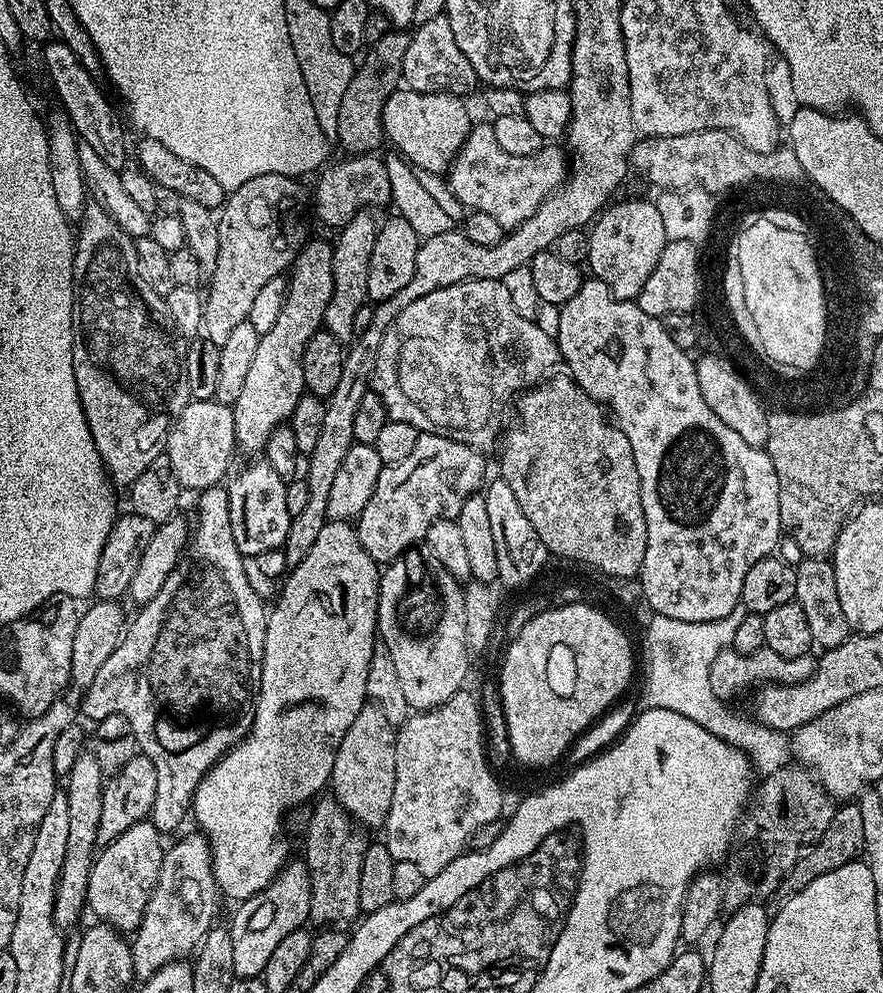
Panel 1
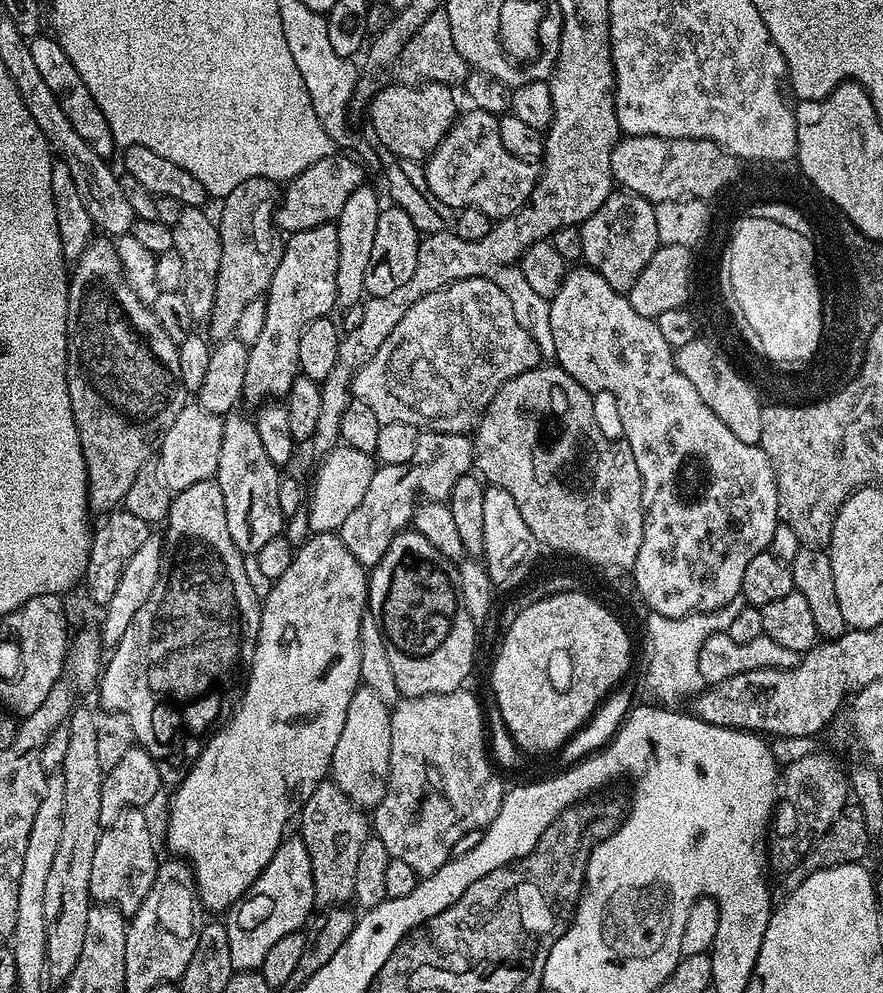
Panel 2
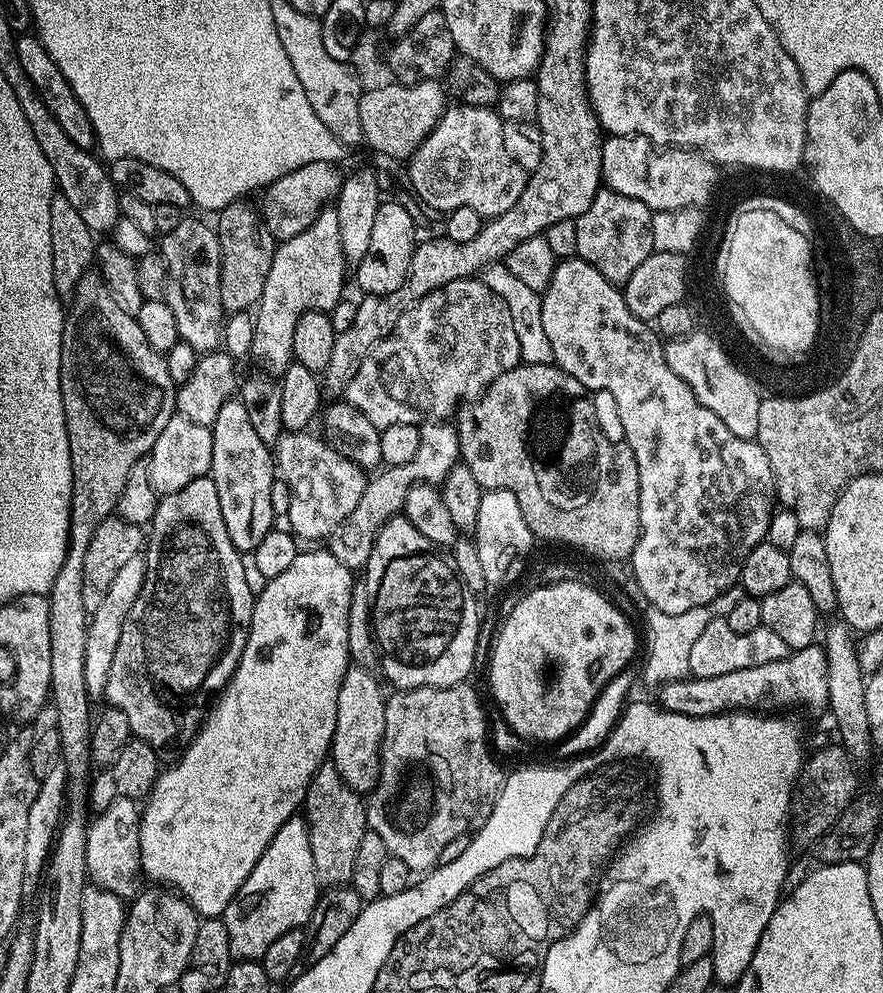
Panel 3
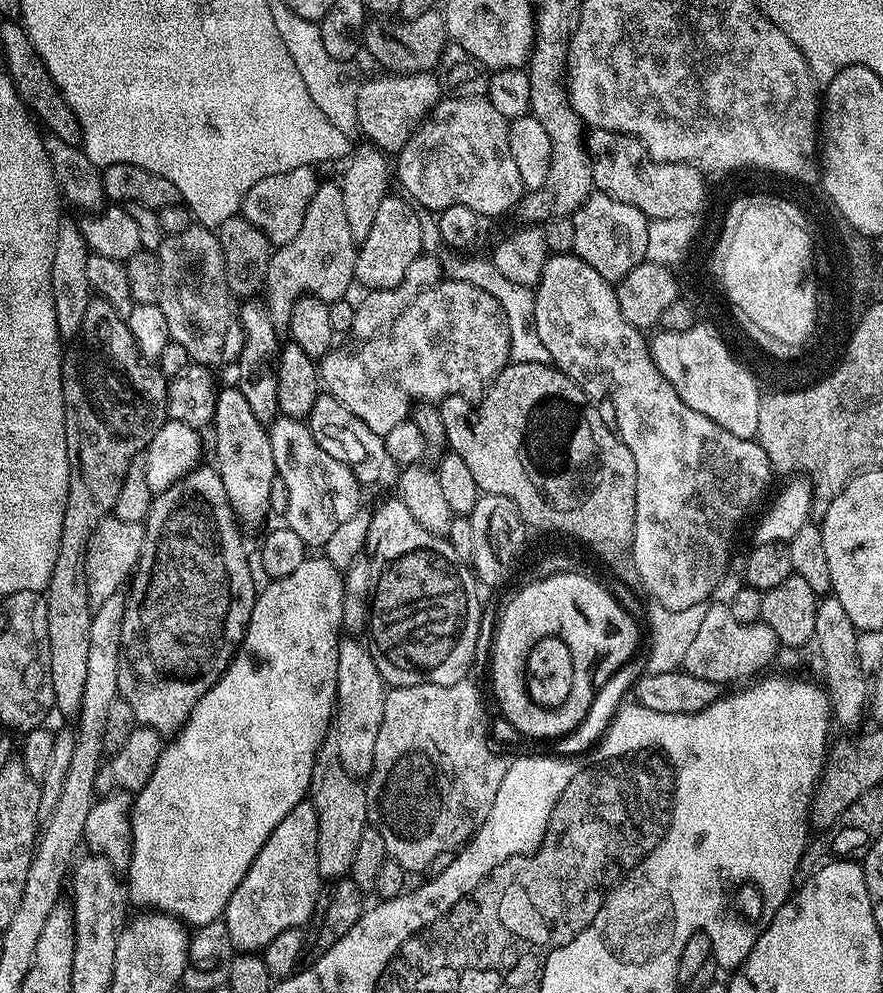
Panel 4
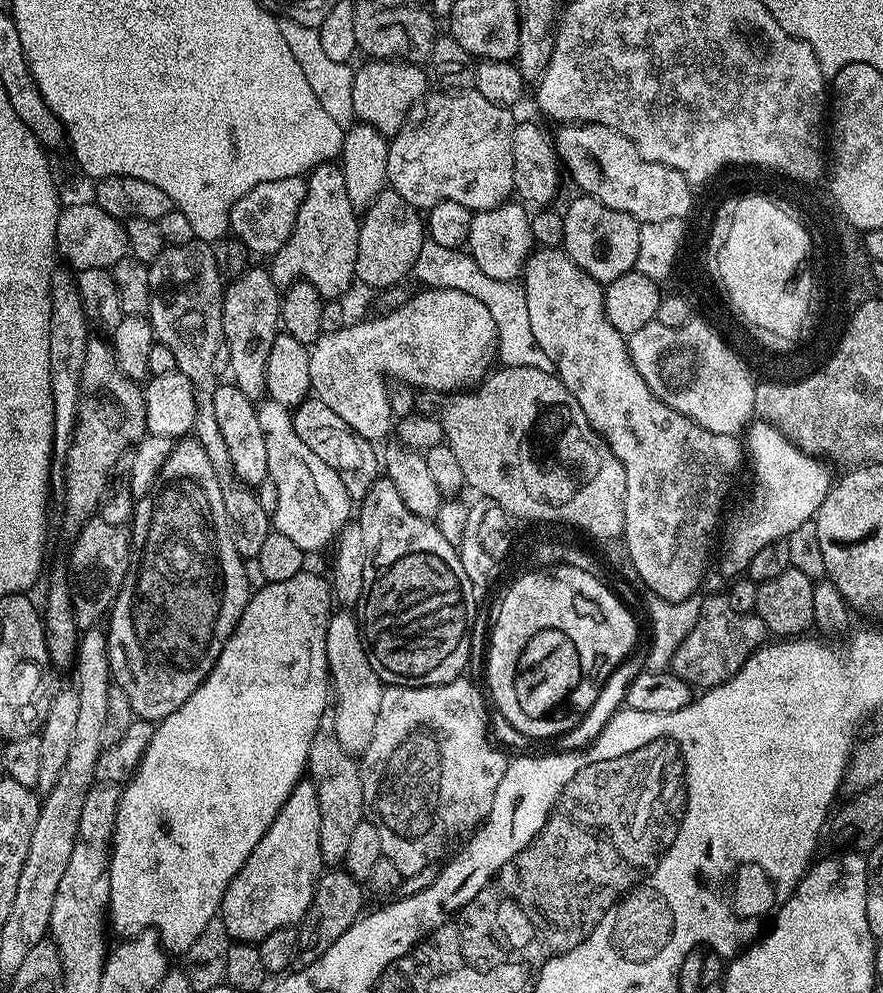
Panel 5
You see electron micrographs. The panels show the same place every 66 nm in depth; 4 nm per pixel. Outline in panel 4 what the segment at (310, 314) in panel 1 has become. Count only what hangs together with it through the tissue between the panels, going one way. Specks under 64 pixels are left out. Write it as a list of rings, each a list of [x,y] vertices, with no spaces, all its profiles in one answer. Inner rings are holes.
[[[325,183],[306,210],[302,230],[271,253],[266,277],[266,311],[272,323],[286,326],[294,306],[303,296],[313,296],[327,305],[345,299],[349,295],[348,287],[354,284],[357,251],[346,222],[346,210],[342,210],[339,183]]]

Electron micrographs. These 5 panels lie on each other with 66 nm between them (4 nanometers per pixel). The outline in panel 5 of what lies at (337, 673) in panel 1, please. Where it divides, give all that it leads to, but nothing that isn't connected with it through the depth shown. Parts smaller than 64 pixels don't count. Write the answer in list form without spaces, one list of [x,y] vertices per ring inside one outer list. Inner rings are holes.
[[[311,570],[294,574],[294,578],[286,578],[286,582],[267,583],[264,588],[251,593],[242,618],[232,631],[232,637],[226,642],[218,662],[210,670],[210,674],[200,683],[198,690],[174,710],[166,719],[156,724],[154,738],[146,746],[146,754],[131,780],[123,785],[116,811],[116,821],[110,841],[108,857],[108,873],[110,874],[110,898],[108,899],[107,919],[110,928],[120,938],[131,938],[140,932],[149,930],[156,933],[161,944],[169,953],[183,954],[194,946],[194,938],[206,930],[208,923],[217,919],[224,890],[230,886],[232,877],[250,858],[254,846],[262,842],[262,834],[270,830],[270,822],[278,818],[278,810],[290,798],[294,786],[305,775],[310,754],[310,738],[314,738],[314,730],[318,730],[318,722],[322,714],[330,706],[330,677],[328,659],[326,658],[326,626],[334,611],[334,597],[327,579],[315,576]]]

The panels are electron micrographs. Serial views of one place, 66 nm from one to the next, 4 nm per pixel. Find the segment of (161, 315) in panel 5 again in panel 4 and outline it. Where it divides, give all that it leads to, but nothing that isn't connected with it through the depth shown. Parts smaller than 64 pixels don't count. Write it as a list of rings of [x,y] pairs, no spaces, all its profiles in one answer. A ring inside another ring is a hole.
[[[190,224],[177,235],[163,237],[156,250],[159,262],[157,304],[166,318],[169,339],[186,350],[189,359],[209,366],[220,358],[224,335],[232,323],[232,302],[225,278],[224,251],[213,229]]]

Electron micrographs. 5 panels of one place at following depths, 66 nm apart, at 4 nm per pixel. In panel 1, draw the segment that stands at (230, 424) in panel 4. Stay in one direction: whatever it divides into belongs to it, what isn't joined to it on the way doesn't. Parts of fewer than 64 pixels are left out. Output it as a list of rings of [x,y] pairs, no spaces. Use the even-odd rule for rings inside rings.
[[[252,458],[249,464],[227,477],[228,505],[230,506],[230,530],[234,530],[234,542],[243,557],[266,554],[266,550],[283,549],[286,534],[290,534],[292,514],[286,508],[287,483],[274,471],[274,466],[263,458]]]

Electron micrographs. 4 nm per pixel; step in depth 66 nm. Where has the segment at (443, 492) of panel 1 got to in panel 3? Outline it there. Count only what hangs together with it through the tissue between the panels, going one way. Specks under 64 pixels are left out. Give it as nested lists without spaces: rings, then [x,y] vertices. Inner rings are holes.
[[[429,422],[419,425],[419,430],[418,454],[414,454],[414,458],[402,466],[385,467],[377,471],[373,475],[377,476],[365,483],[362,498],[358,498],[358,506],[354,506],[354,510],[350,510],[350,514],[346,514],[346,518],[342,518],[331,536],[327,537],[327,551],[332,552],[334,558],[338,558],[338,562],[348,568],[359,570],[367,565],[380,527],[403,509],[404,499],[413,484],[439,485],[460,460],[460,433],[451,423]]]

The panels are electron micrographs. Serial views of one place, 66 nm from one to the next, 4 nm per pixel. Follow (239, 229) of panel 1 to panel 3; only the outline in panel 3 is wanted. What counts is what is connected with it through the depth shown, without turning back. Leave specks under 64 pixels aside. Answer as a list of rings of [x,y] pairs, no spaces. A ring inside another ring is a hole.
[[[237,202],[220,209],[214,227],[221,244],[221,296],[225,313],[255,309],[260,303],[262,286],[266,286],[266,274],[274,262],[277,239],[265,226],[261,213],[248,202]]]

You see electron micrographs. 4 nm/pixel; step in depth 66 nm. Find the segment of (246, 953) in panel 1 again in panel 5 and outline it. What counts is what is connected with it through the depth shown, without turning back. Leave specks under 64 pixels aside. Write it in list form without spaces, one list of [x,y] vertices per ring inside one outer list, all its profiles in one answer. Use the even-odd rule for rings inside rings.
[[[302,778],[294,786],[290,798],[278,810],[278,818],[270,822],[270,830],[262,834],[262,842],[254,846],[250,858],[235,872],[230,886],[224,890],[219,919],[236,942],[259,942],[266,934],[299,925],[312,904],[316,879],[325,867],[320,849],[322,814],[318,814],[318,790],[311,779]]]

